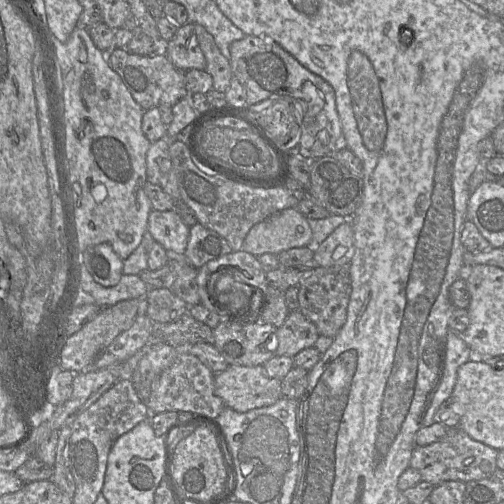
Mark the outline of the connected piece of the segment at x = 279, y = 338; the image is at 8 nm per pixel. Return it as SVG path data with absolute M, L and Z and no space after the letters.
M299 309L290 311L285 322L276 330L275 355L294 357L301 350L315 346L318 338L319 333L313 322Z

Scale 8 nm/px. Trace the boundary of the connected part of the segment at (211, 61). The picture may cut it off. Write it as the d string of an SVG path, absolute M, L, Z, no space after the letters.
M194 24L200 49L206 60L206 71L213 79L213 89L225 93L233 78L230 62L215 43L213 36L200 24Z

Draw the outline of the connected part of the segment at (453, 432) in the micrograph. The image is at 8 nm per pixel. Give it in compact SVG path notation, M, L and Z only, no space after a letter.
M450 427L446 435L439 441L426 446L415 446L410 466L417 469L424 482L436 486L445 481L482 480L489 477L497 469L498 450L472 439L459 427Z

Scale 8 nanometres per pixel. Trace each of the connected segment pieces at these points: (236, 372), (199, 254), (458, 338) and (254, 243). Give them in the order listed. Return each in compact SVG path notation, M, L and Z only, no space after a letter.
M263 365L228 366L214 377L215 393L223 400L226 407L244 413L255 408L273 405L282 398L281 380L269 377Z
M200 223L190 227L188 243L184 253L187 263L196 269L211 260L215 260L232 252L232 249L222 236L213 230L205 228Z
M449 330L446 343L446 354L442 368L442 377L436 390L430 407L428 408L422 425L428 427L435 423L434 416L443 402L452 395L457 380L458 368L469 361L471 349L468 347L462 336L454 330Z
M291 207L252 226L242 243L242 250L256 257L265 253L278 255L311 243L312 230L307 218Z

